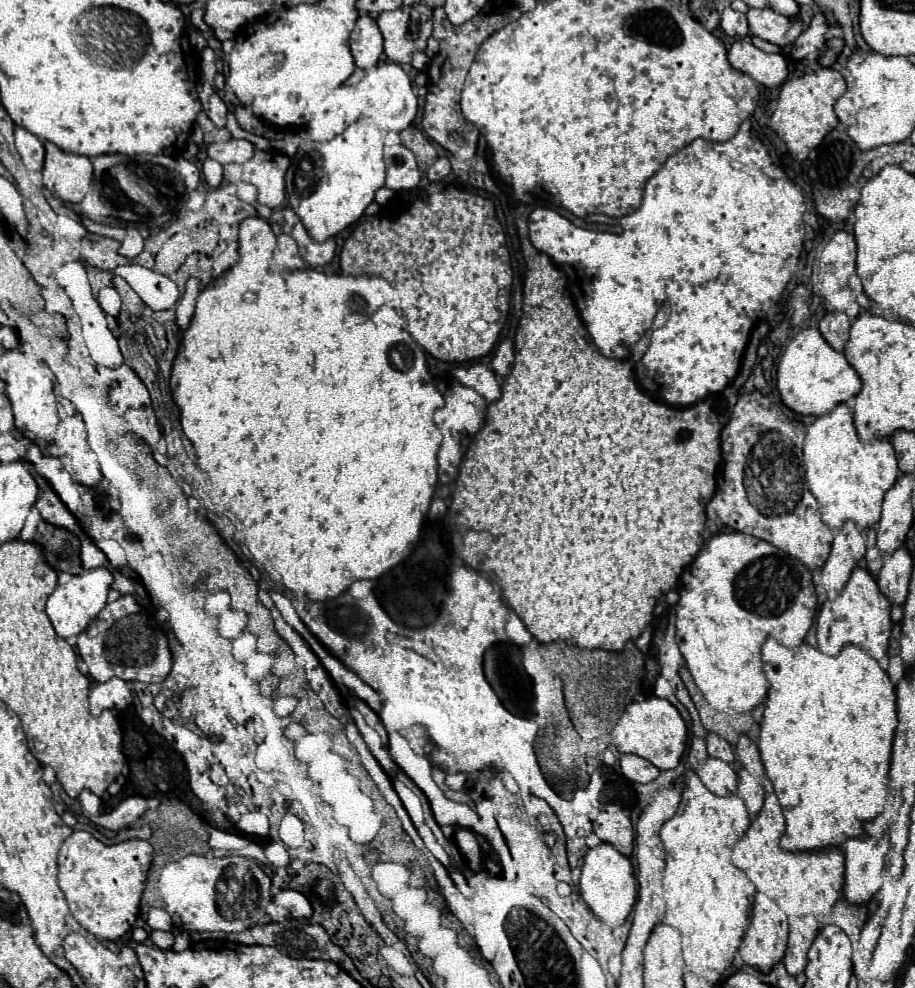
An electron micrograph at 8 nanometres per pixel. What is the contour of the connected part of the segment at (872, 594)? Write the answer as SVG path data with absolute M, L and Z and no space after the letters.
M856 566L848 584L840 590L834 600L826 600L820 606L816 618L816 638L818 648L824 654L838 654L844 644L856 644L864 648L870 656L880 660L886 654L893 622L890 615L891 603L878 588L870 570Z

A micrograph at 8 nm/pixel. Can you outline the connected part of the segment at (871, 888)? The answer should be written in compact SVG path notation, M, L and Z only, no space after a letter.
M884 814L874 816L872 820L864 822L864 836L848 838L840 848L846 854L846 888L844 896L850 902L868 902L882 886L884 868L886 868L886 854L890 846L890 836L884 836L888 832L888 820Z

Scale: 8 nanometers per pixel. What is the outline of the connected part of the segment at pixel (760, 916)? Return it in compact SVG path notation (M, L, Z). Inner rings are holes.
M758 892L752 906L752 918L738 946L738 952L746 964L760 966L762 970L782 960L786 952L788 918L780 912L780 906Z

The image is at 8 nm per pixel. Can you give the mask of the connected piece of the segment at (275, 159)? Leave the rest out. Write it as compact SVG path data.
M256 150L254 156L242 164L242 182L258 188L260 204L268 208L280 208L286 198L284 172L288 166L288 156L270 150Z

